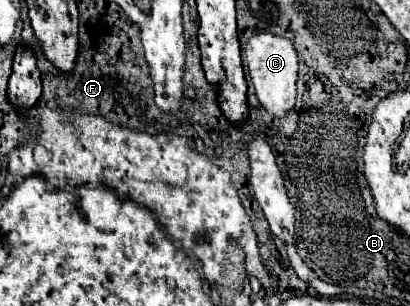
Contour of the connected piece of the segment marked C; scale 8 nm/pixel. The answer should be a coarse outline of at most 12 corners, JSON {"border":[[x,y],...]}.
{"border":[[257,33],[245,61],[259,103],[279,119],[295,109],[297,51]]}

